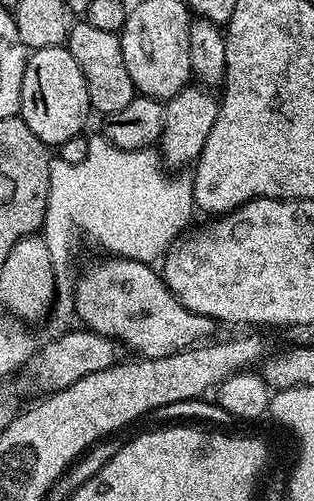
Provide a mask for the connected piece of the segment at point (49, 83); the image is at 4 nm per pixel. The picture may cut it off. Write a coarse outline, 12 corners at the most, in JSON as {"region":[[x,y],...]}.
{"region":[[69,48],[27,57],[20,116],[57,148],[91,114]]}

